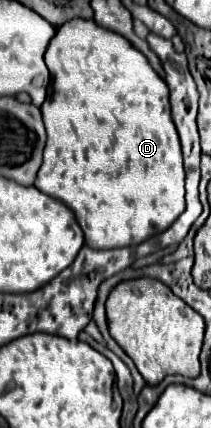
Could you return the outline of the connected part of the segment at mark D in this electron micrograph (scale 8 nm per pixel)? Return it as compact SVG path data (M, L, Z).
M72 19L70 23L64 23L54 39L48 45L46 51L46 67L52 75L52 93L46 97L42 103L42 117L44 126L48 133L48 141L44 147L44 161L42 167L36 175L34 187L58 201L62 201L66 207L70 207L78 219L78 225L84 231L86 245L92 249L118 249L118 247L128 247L128 245L138 245L146 241L150 235L156 231L162 233L168 229L184 211L184 167L182 167L182 151L180 151L180 139L176 133L176 127L170 117L170 103L168 103L168 85L156 75L156 71L146 63L146 57L130 47L126 39L122 39L114 31L106 31L104 27L98 27L92 19Z

